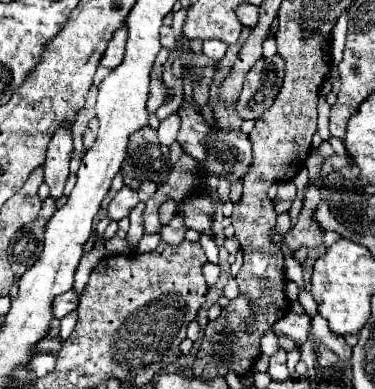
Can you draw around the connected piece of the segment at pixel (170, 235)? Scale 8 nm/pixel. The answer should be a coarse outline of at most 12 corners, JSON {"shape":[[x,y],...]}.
{"shape":[[174,217],[162,227],[162,241],[180,245],[186,233],[182,217]]}

